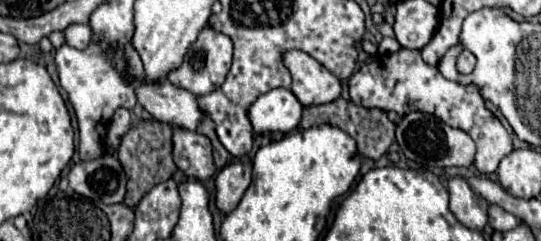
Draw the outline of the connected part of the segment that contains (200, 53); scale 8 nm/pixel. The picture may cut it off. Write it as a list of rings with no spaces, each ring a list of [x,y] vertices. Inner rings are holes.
[[[204,27],[200,31],[196,43],[192,43],[192,47],[188,49],[182,65],[176,67],[172,73],[168,73],[168,79],[170,79],[170,83],[174,83],[182,89],[188,89],[194,95],[206,95],[224,83],[230,65],[232,65],[232,41],[230,41],[230,37],[214,31],[212,27]]]

